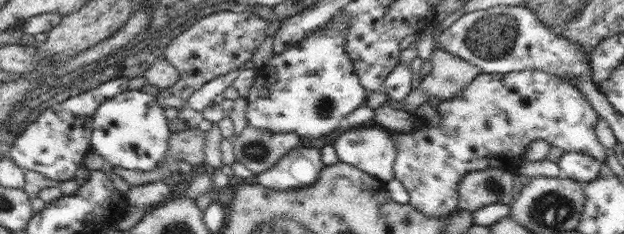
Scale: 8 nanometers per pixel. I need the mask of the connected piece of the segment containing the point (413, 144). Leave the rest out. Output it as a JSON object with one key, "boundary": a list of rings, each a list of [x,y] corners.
{"boundary":[[[529,69],[516,72],[492,74],[481,72],[469,85],[449,100],[441,100],[437,113],[441,120],[437,125],[423,122],[419,128],[408,133],[393,132],[396,159],[394,175],[408,191],[410,204],[429,217],[443,218],[458,210],[459,182],[465,174],[475,170],[504,168],[504,158],[523,155],[526,148],[536,140],[544,140],[550,146],[568,151],[583,151],[597,160],[607,163],[608,150],[597,140],[595,126],[599,116],[585,93],[571,80],[559,78],[543,70]]]}

